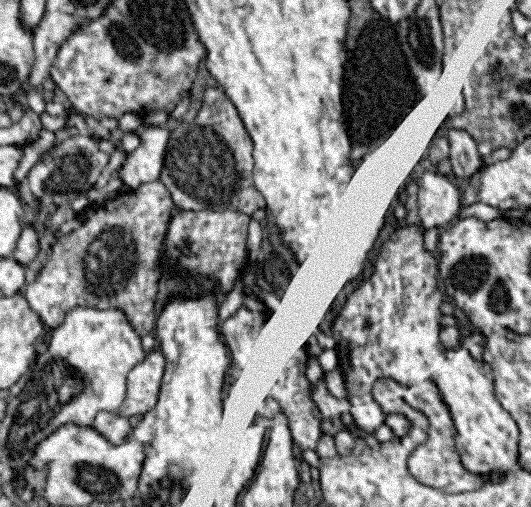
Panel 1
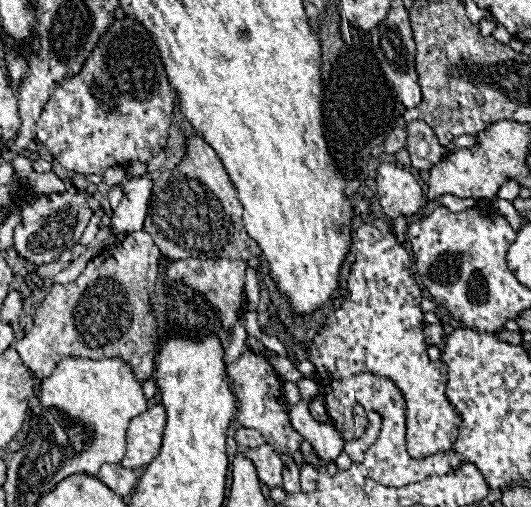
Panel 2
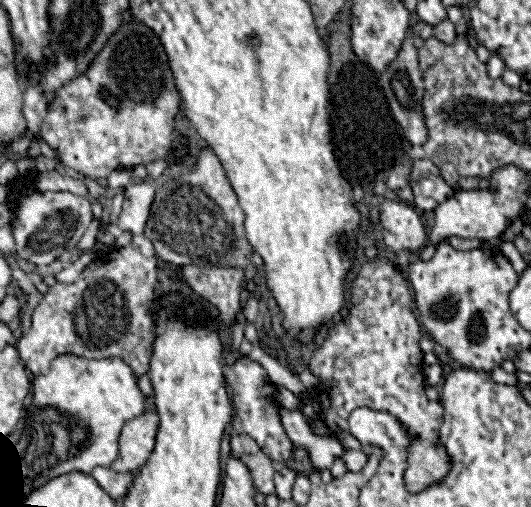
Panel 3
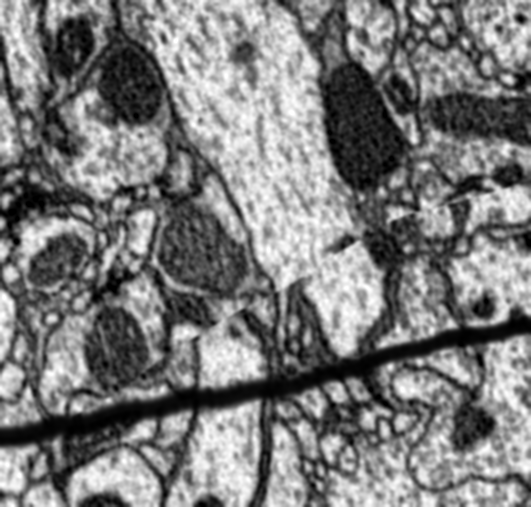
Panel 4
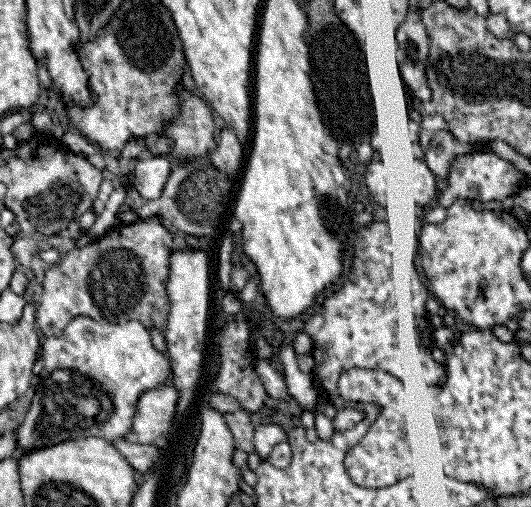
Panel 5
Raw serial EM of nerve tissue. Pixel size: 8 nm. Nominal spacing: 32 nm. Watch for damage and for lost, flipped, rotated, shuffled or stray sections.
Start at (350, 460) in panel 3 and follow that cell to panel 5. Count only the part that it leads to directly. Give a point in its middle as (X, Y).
(346, 419)

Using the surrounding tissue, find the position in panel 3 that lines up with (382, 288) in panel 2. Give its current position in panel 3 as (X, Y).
(383, 326)

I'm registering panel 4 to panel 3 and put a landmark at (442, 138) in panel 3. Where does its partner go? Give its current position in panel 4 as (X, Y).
(441, 139)

